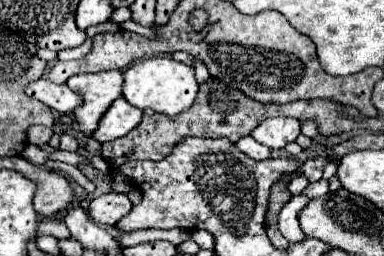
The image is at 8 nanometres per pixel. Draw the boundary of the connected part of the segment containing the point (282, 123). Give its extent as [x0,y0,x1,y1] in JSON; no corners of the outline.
[254,118,300,148]

